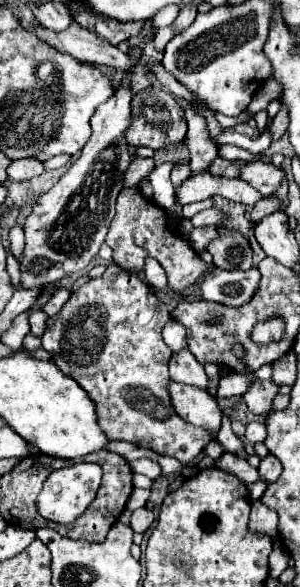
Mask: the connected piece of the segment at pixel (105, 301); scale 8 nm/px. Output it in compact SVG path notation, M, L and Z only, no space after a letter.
M112 262L100 278L88 280L72 294L62 312L48 320L48 328L42 336L42 348L50 352L54 364L66 376L74 378L80 388L88 392L90 400L94 400L98 426L110 440L126 440L140 448L190 464L210 442L210 436L206 436L202 428L186 424L172 408L168 394L168 362L172 358L172 350L162 340L162 328L168 320L168 306L148 292L148 284L140 276L134 276Z

